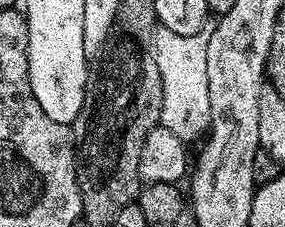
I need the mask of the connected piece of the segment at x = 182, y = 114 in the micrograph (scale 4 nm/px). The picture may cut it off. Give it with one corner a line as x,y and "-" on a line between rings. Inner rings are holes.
157,26
154,53
158,61
158,73
162,73
162,109
159,126
170,129
179,139
191,141
209,130
210,84
206,81
206,45
209,32
199,31
193,35
174,33

